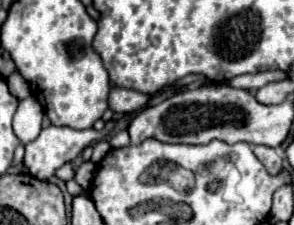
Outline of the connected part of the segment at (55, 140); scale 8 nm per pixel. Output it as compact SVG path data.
M108 121L102 131L86 129L76 131L68 127L46 127L40 131L40 135L26 145L24 165L30 169L30 175L36 179L50 179L56 169L60 169L64 163L74 161L84 147L98 143L106 137L106 133L112 133L116 127L114 121Z

